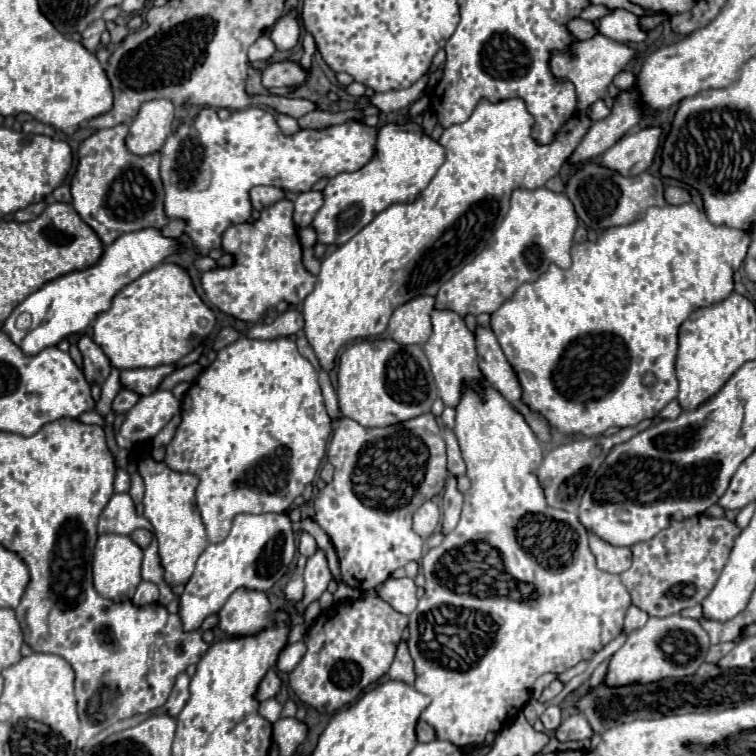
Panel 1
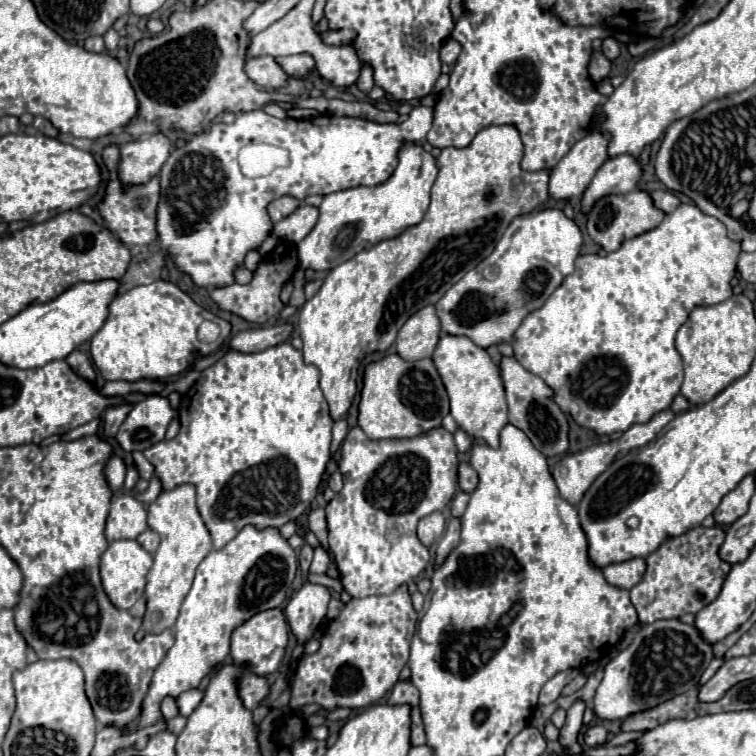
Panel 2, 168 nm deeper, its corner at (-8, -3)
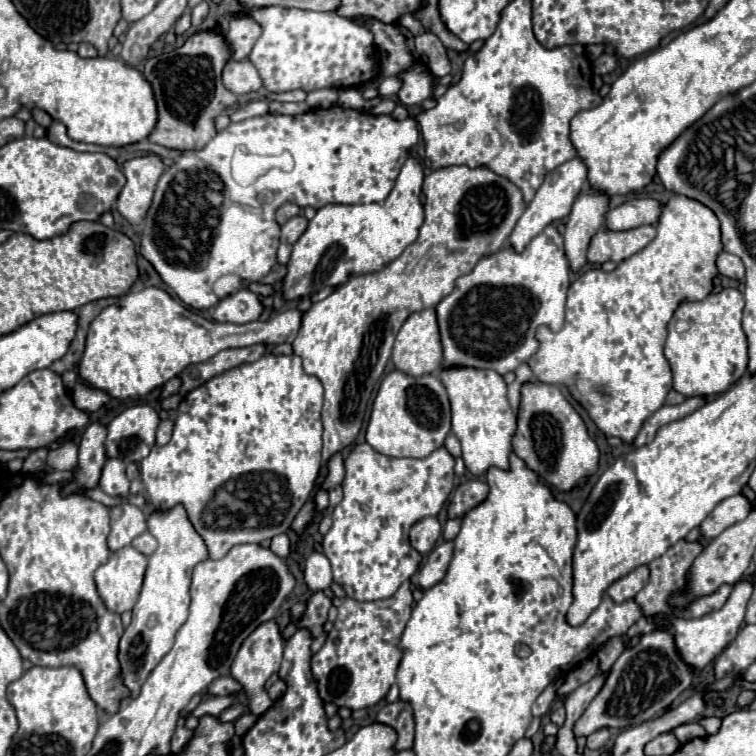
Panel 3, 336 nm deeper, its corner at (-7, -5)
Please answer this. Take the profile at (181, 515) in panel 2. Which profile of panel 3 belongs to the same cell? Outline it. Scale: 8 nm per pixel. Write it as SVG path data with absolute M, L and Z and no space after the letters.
M179 503L167 511L153 511L147 519L147 531L159 541L157 551L149 557L143 589L137 605L133 607L133 621L125 629L119 643L119 661L123 669L123 681L131 689L131 697L139 695L141 685L153 671L153 667L171 649L177 629L185 623L189 613L189 585L191 573L197 563L207 559L207 545L203 537L191 527L185 507Z

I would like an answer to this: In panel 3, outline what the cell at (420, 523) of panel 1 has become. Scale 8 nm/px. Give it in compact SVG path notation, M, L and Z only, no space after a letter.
M427 517L427 519L421 519L419 523L415 523L415 527L411 527L409 535L411 535L411 545L419 553L425 555L437 543L437 539L441 535L441 525L439 525L437 517Z

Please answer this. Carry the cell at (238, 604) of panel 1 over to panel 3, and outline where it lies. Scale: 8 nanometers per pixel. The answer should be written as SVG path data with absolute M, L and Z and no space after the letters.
M267 621L263 625L259 625L245 641L243 645L239 647L237 651L237 657L235 661L231 663L231 675L243 685L243 691L249 695L249 711L253 715L263 715L271 705L273 701L269 699L267 691L265 691L265 681L275 673L279 671L279 665L281 665L281 659L283 659L283 635L281 635L281 627L277 625L277 621Z

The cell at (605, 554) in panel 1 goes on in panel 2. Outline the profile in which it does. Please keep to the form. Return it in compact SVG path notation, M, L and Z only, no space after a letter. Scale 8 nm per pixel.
M630 559L630 561L608 565L602 569L606 581L614 587L620 587L620 589L632 589L634 585L638 585L644 571L646 571L644 559Z

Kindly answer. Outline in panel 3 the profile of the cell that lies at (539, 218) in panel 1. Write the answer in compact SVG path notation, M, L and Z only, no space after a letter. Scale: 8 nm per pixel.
M547 225L535 239L531 239L531 243L521 251L517 253L511 245L505 245L501 247L499 251L483 257L475 269L463 277L459 277L455 281L455 289L435 307L437 311L437 321L439 321L439 331L441 331L441 343L443 343L443 365L473 365L473 367L479 367L479 369L493 369L497 371L499 375L505 375L507 371L513 371L517 369L521 363L525 363L535 351L537 351L537 339L535 339L535 329L539 325L547 325L551 331L559 331L563 327L563 319L565 319L565 295L567 295L567 289L569 289L569 283L571 283L571 267L567 263L567 255L563 251L563 235L557 231L555 225Z

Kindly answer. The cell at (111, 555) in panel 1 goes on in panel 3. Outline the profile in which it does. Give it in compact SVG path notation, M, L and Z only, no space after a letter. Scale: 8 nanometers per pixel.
M127 545L119 551L113 551L109 561L95 571L95 585L99 597L109 611L125 613L133 609L143 585L145 569L147 557L135 551L135 547Z

